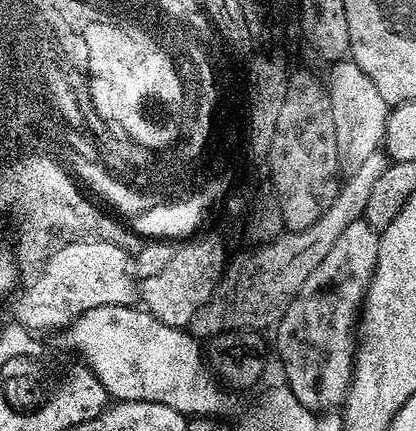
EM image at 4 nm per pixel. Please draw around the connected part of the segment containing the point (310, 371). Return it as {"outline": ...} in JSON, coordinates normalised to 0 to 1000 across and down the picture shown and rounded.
{"outline":[[[880,506],[849,513],[849,522],[837,522],[820,538],[820,550],[810,550],[810,561],[800,566],[800,578],[791,578],[791,589],[772,603],[772,615],[762,615],[762,624],[752,624],[752,633],[743,633],[743,643],[733,650],[733,661],[724,661],[724,671],[714,671],[714,680],[704,689],[704,698],[680,722],[680,733],[671,738],[661,768],[661,805],[656,796],[656,814],[671,821],[671,842],[680,849],[680,870],[685,893],[704,912],[709,921],[745,954],[764,954],[769,958],[796,958],[808,949],[822,947],[834,933],[834,905],[844,891],[844,868],[853,854],[853,807],[858,803],[858,761],[863,754],[863,735],[873,719],[873,694],[882,684],[882,673],[892,659],[897,633],[906,624],[906,596],[911,594],[911,548],[913,538],[897,531],[897,522],[887,522]]]}

